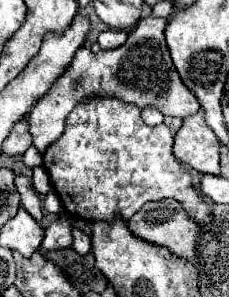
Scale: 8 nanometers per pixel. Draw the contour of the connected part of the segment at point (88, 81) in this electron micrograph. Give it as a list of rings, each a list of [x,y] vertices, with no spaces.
[[[141,18],[135,30],[129,32],[127,42],[111,52],[101,50],[93,54],[89,48],[79,48],[67,72],[35,104],[31,112],[29,130],[33,136],[33,146],[41,152],[47,150],[63,134],[67,114],[91,96],[115,96],[127,104],[135,104],[139,110],[155,108],[161,114],[173,118],[187,118],[197,114],[201,104],[181,82],[171,62],[169,48],[165,44],[165,24],[165,18]]]

